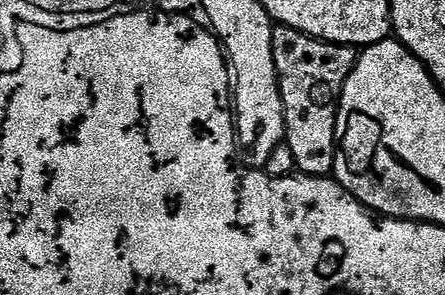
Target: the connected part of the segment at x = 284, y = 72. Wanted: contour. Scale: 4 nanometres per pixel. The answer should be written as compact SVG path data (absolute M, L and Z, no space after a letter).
M278 25L272 35L272 59L278 72L278 86L284 107L286 136L284 143L292 147L294 168L307 177L330 177L338 150L336 119L338 101L348 75L358 62L359 50L348 45L317 41L286 25Z

